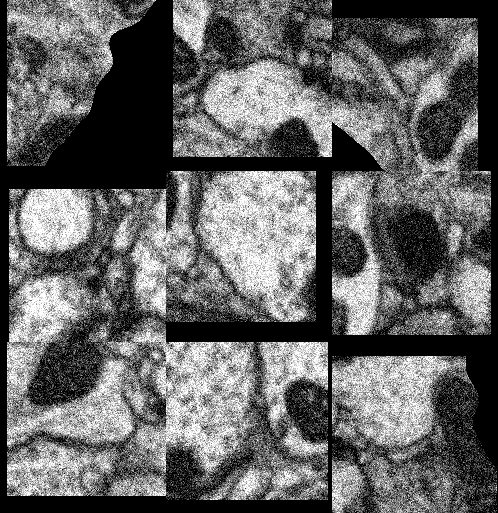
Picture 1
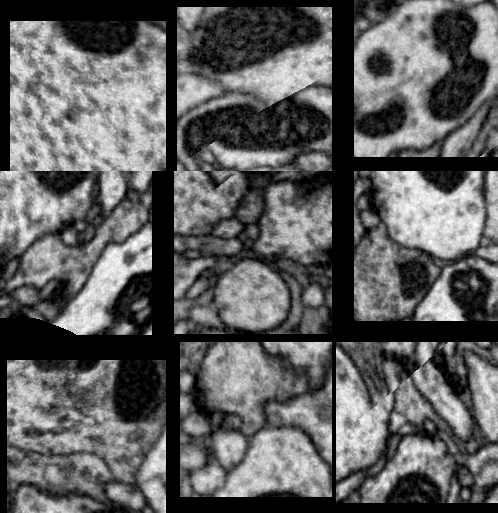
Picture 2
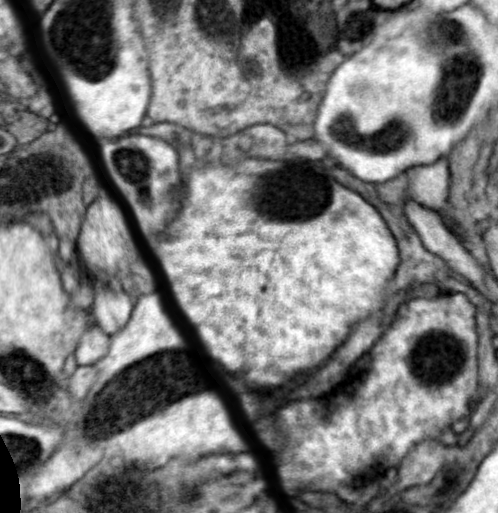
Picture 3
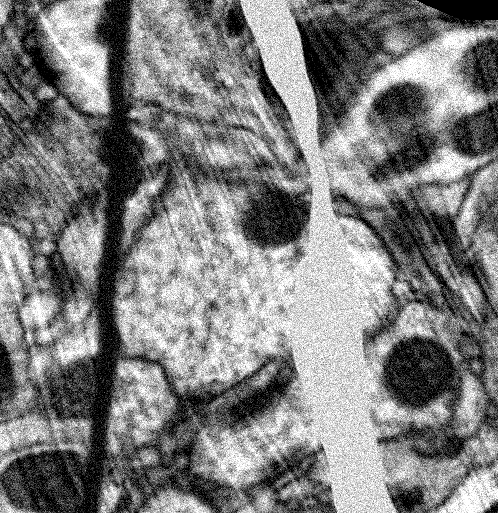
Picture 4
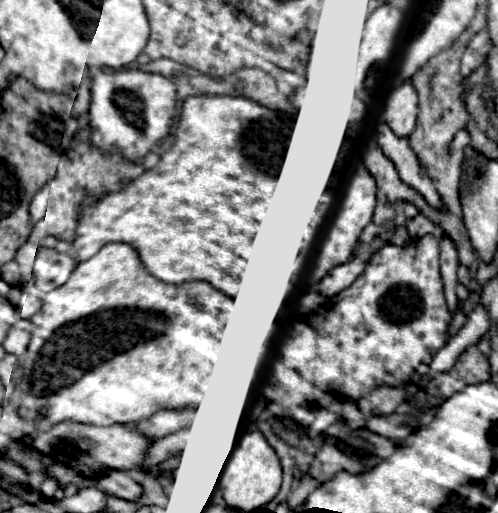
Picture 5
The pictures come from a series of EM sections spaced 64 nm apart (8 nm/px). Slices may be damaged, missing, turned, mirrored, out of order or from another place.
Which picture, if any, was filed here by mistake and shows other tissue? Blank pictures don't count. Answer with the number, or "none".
none

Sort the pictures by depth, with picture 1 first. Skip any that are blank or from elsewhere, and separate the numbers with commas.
1, 4, 2, 3, 5

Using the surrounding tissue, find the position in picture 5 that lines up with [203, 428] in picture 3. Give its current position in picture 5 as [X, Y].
[154, 379]

